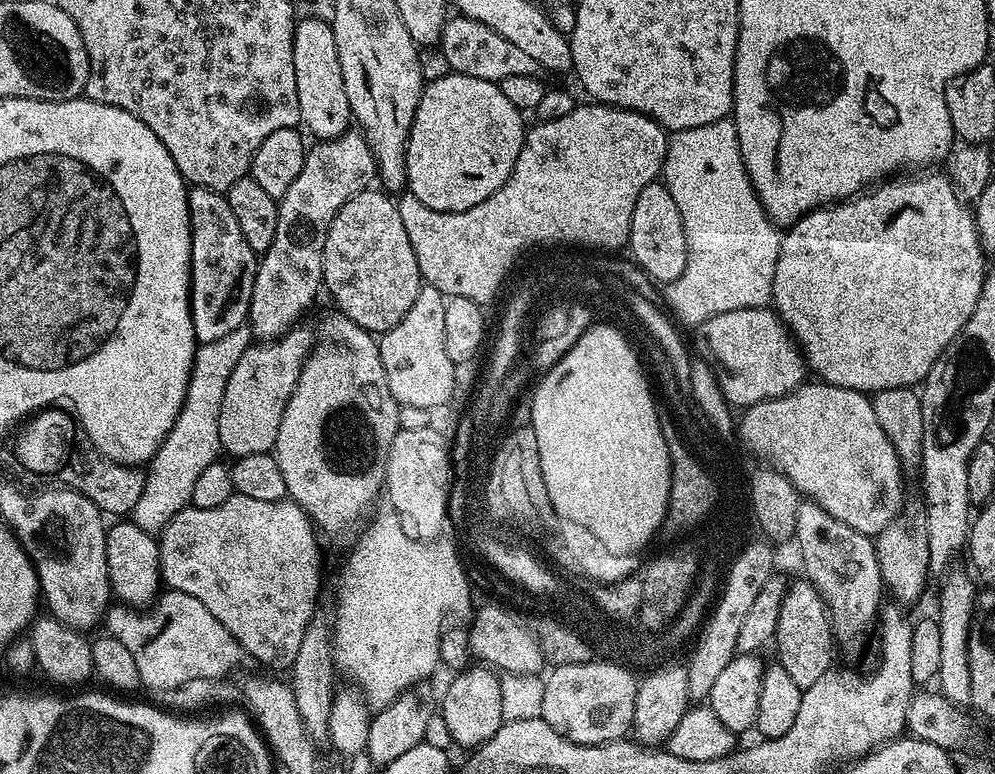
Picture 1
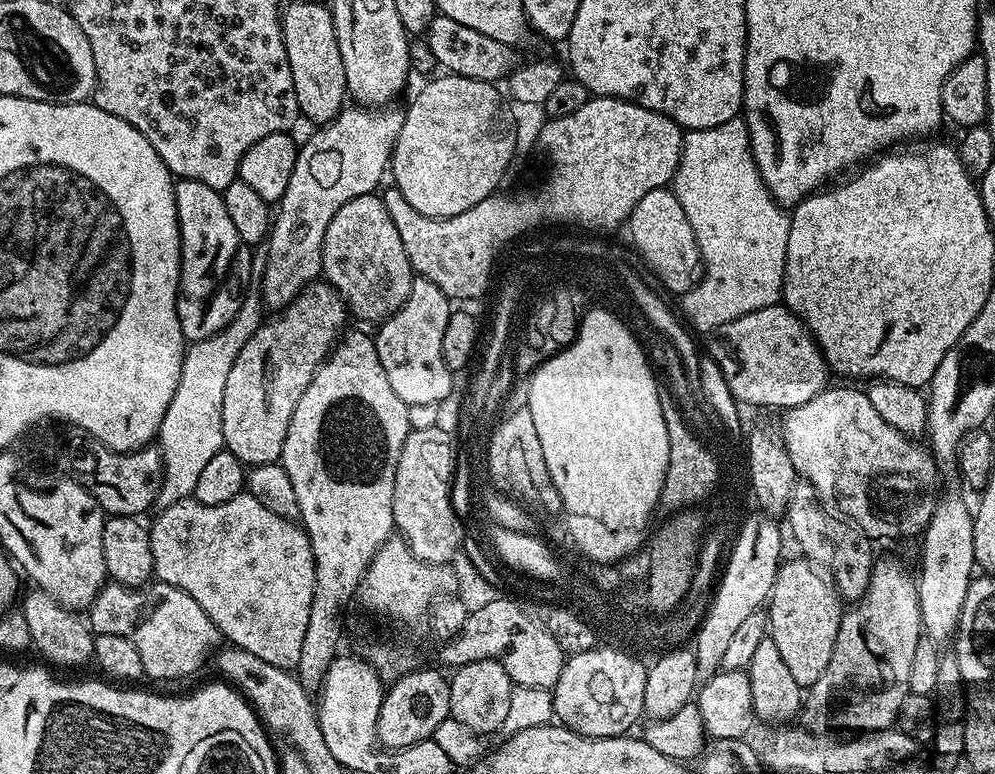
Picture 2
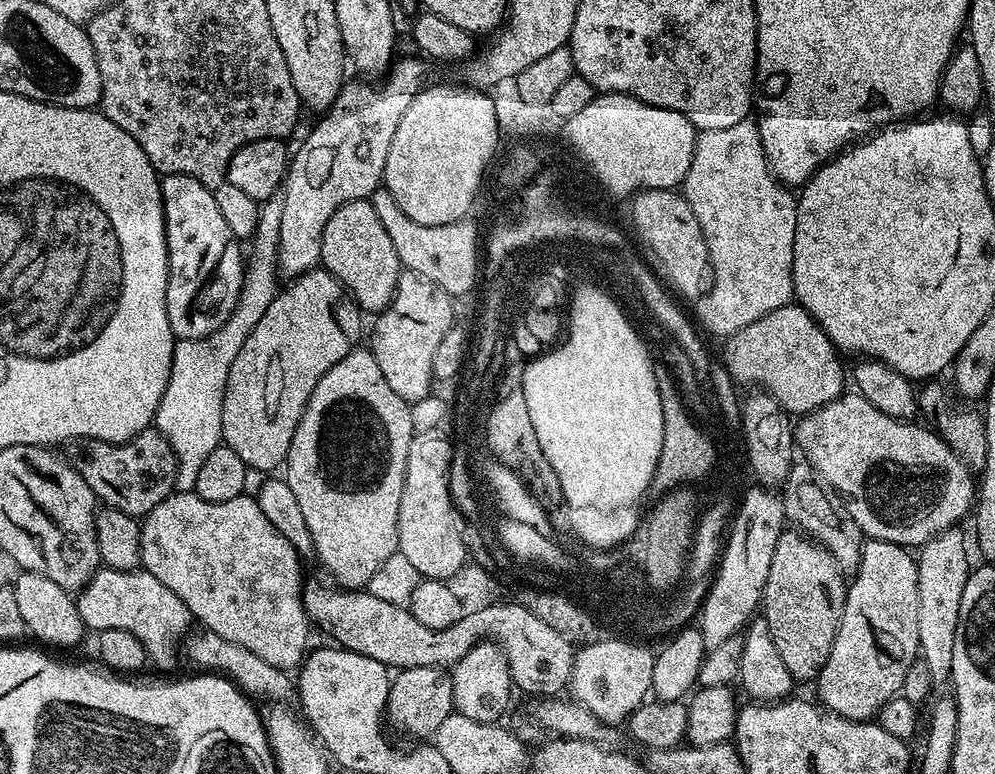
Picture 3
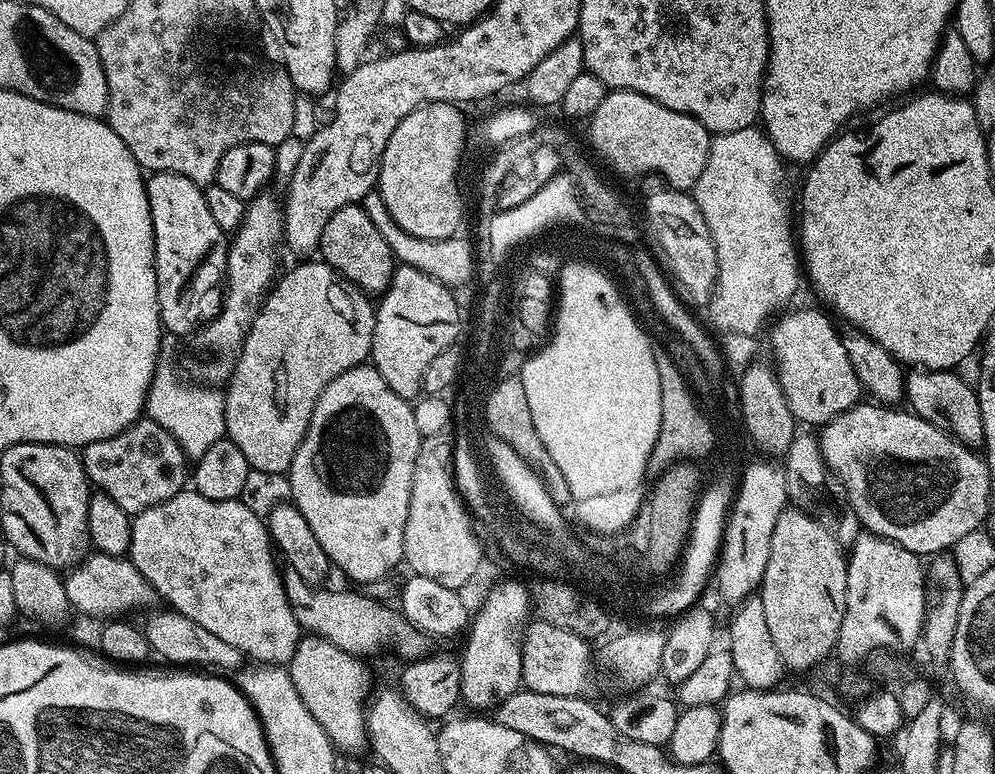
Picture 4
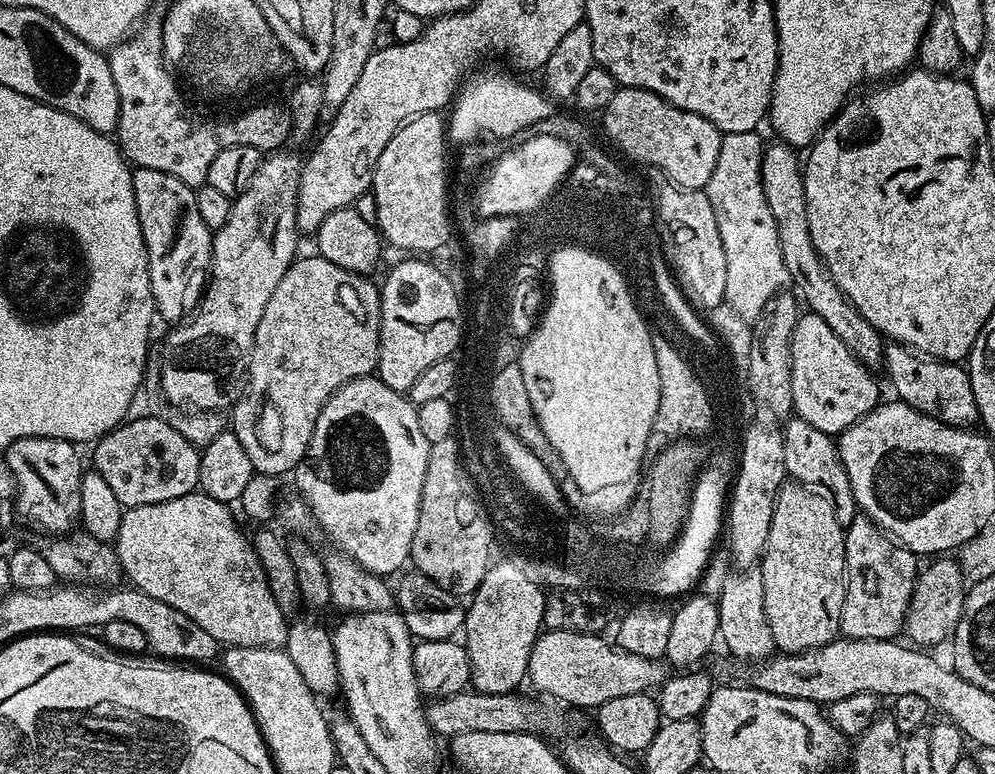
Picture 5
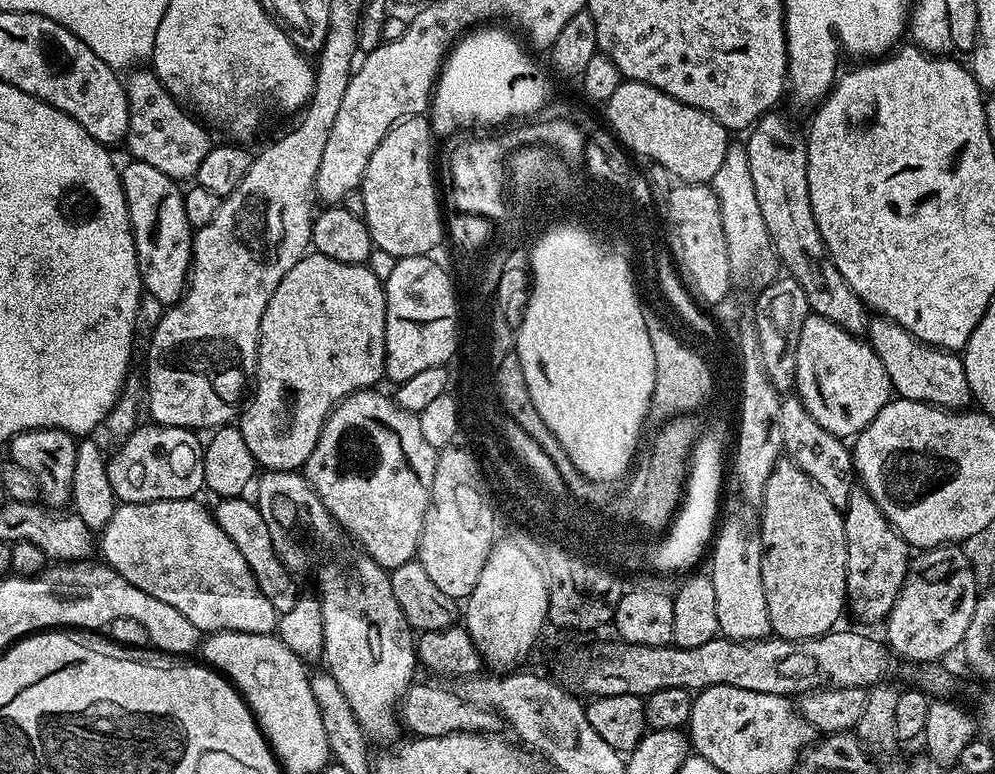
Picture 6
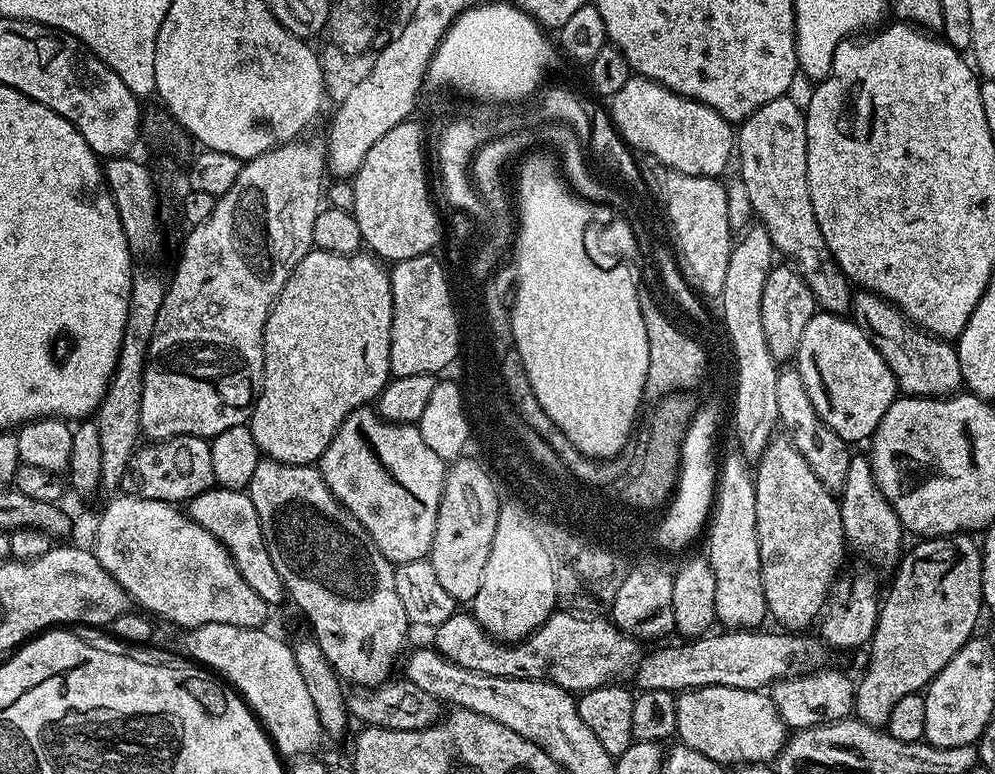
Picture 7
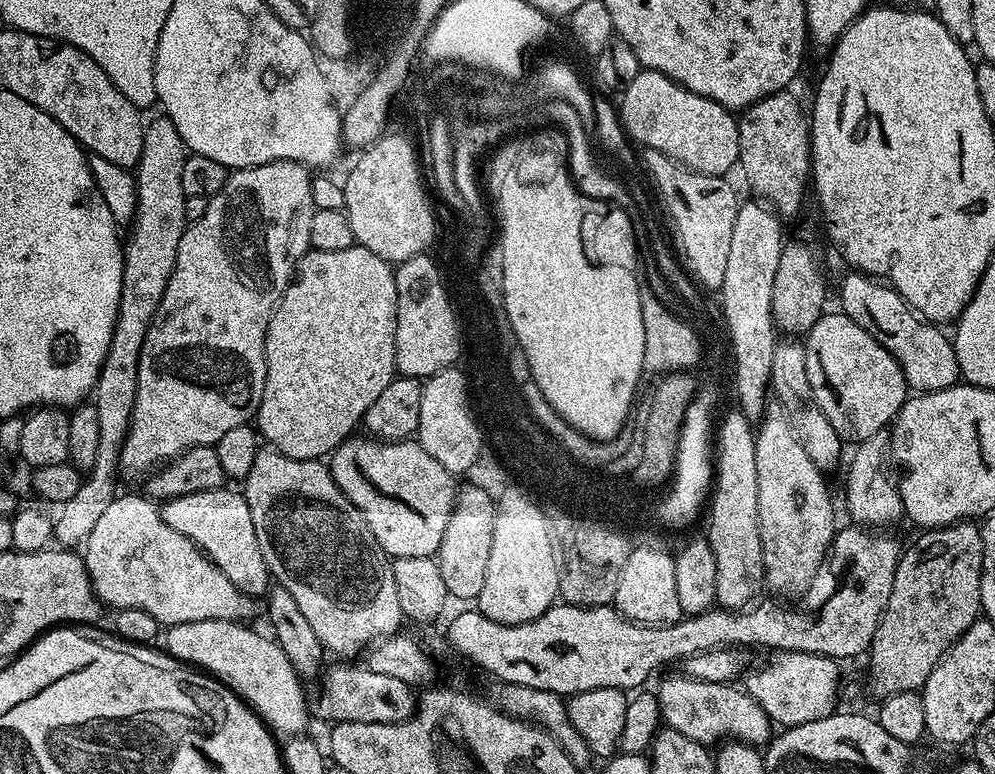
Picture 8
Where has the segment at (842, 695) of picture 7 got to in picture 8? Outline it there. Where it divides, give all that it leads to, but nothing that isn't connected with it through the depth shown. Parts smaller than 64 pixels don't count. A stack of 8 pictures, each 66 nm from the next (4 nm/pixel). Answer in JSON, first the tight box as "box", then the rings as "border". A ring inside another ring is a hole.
{"box":[742,651,841,728],"border":[[[773,651],[772,656],[761,668],[756,668],[743,677],[742,687],[745,692],[762,706],[773,725],[793,728],[806,722],[818,722],[818,718],[826,718],[837,711],[836,695],[840,692],[841,665],[830,656],[819,656],[817,652],[782,652]]]}

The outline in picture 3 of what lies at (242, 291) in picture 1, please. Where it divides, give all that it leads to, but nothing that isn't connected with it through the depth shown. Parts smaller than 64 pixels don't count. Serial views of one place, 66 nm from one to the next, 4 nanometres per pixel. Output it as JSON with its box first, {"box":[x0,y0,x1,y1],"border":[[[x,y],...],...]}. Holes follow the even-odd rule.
{"box":[160,172,246,340],"border":[[[177,172],[165,175],[160,181],[160,197],[164,203],[168,247],[166,318],[170,318],[170,330],[176,340],[201,340],[217,332],[230,318],[240,291],[244,289],[246,256],[242,251],[241,241],[230,234],[230,226],[226,226],[226,218],[222,218],[218,210],[215,191],[198,182],[198,178],[190,178]]]}

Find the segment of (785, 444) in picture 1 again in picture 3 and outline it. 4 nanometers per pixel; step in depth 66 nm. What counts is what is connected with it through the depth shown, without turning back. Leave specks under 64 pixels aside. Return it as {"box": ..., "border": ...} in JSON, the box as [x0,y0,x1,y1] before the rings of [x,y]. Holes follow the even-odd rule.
{"box":[794,394,978,546],"border":[[[858,394],[842,395],[817,412],[807,413],[801,420],[804,421],[795,425],[794,440],[799,451],[800,448],[804,451],[801,452],[803,459],[812,465],[815,475],[833,493],[841,492],[848,499],[847,515],[856,521],[865,537],[905,546],[922,546],[941,532],[957,527],[961,523],[959,520],[973,511],[978,499],[974,473],[960,461],[958,454],[954,454],[944,437],[931,427],[923,428],[917,422],[890,418],[890,414],[882,414],[878,406]]]}

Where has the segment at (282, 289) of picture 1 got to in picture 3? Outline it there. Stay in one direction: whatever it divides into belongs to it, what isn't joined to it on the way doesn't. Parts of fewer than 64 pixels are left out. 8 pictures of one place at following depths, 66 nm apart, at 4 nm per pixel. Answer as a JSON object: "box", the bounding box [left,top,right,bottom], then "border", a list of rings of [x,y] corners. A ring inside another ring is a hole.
{"box":[276,59,426,278],"border":[[[397,59],[381,88],[376,82],[345,83],[331,108],[317,119],[321,120],[305,138],[304,145],[297,152],[295,149],[282,185],[286,206],[282,206],[282,234],[276,259],[281,277],[295,278],[317,267],[322,254],[322,230],[334,218],[334,210],[351,200],[367,200],[381,187],[394,130],[398,130],[398,122],[402,122],[412,97],[426,87],[425,61],[420,60]]]}

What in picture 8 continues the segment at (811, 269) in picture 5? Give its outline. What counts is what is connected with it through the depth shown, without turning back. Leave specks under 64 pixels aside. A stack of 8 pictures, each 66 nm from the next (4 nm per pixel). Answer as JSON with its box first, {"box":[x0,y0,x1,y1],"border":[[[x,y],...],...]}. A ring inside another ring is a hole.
{"box":[739,90,812,222],"border":[[[792,90],[775,92],[762,98],[756,104],[743,109],[739,117],[740,125],[740,159],[739,171],[744,171],[748,184],[753,188],[755,195],[763,203],[773,209],[781,221],[789,222],[804,208],[804,195],[810,192],[810,177],[812,175],[812,133],[810,120],[806,115],[806,108],[800,105],[798,97]]]}

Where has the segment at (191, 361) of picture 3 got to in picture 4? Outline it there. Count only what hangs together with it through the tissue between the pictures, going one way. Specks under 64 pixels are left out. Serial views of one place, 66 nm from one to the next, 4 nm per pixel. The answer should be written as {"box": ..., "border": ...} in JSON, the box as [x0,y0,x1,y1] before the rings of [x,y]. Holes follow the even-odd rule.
{"box":[146,358,226,462],"border":[[[167,358],[161,359],[156,366],[152,387],[148,389],[146,401],[147,419],[162,426],[178,442],[187,459],[195,462],[214,446],[214,442],[225,439],[226,418],[224,417],[224,392],[216,386],[205,386],[203,383],[183,384],[176,377],[176,368]]]}

